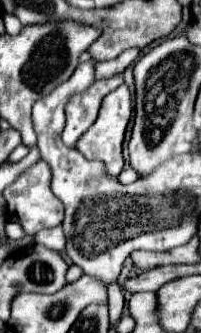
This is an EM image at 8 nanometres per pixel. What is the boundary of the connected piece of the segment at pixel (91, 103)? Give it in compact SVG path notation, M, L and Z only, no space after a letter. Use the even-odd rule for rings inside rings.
M113 75L101 81L95 81L87 91L73 95L71 101L65 107L67 113L67 125L65 125L65 133L63 133L63 143L71 149L75 149L79 137L93 125L93 121L97 119L97 111L101 105L101 99L111 93L113 89L117 89L123 83L123 75Z

